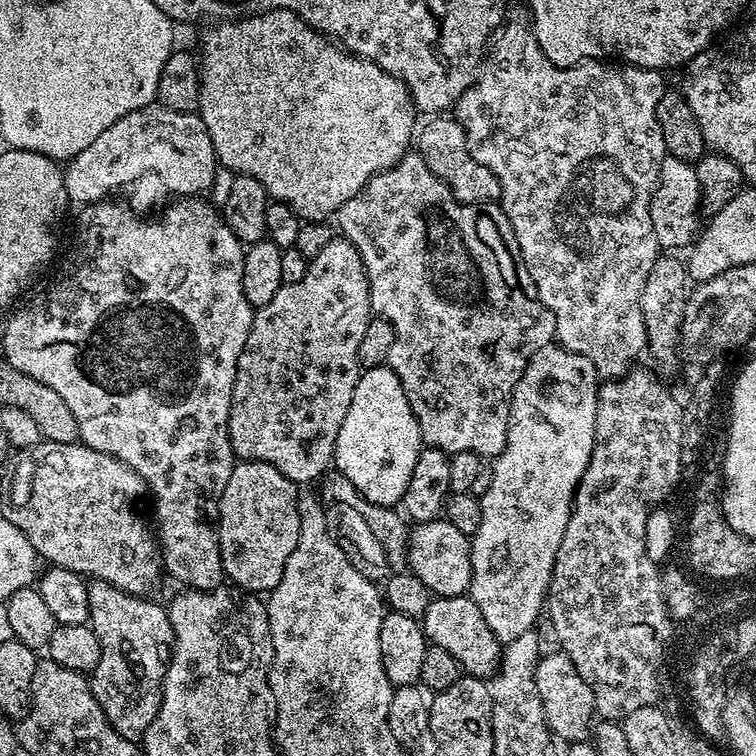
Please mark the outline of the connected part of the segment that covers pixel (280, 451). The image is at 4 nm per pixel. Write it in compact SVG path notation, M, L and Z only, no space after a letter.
M333 238L328 245L322 248L320 254L309 259L306 278L302 278L302 282L283 284L278 290L278 294L274 294L274 298L270 298L270 302L266 302L266 306L255 309L250 334L246 338L246 346L238 358L238 370L234 378L234 390L230 402L230 418L228 419L230 446L237 461L257 460L258 462L266 462L270 466L274 466L274 470L286 474L286 478L290 478L293 484L297 486L308 484L311 480L317 479L316 481L319 481L333 467L338 430L342 430L342 418L346 418L346 410L350 410L350 398L354 398L354 386L362 371L359 362L359 347L362 336L366 333L368 321L373 316L370 286L366 278L364 263L358 250L354 248L351 242L343 238Z

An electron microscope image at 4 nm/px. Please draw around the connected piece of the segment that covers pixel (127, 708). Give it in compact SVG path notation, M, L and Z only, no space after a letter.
M89 579L87 586L88 619L94 634L98 634L100 643L98 666L90 674L92 693L98 706L102 706L106 718L114 726L114 730L118 730L122 738L139 741L150 722L154 722L164 693L164 675L168 669L174 642L174 630L170 626L167 607L163 603L155 604L154 601L148 600L152 598L124 592L105 580Z

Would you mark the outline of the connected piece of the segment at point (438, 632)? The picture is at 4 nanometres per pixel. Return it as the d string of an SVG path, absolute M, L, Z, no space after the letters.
M471 595L437 596L431 602L422 617L424 634L429 641L443 646L454 654L460 664L461 673L481 678L492 678L500 667L502 645L500 639L486 626L486 618L482 618L482 610L473 602Z

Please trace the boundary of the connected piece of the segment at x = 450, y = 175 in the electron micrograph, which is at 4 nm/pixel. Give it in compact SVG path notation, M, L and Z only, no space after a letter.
M436 114L419 125L418 135L415 137L414 144L420 153L420 157L442 180L452 192L452 198L459 200L461 204L486 204L499 201L500 183L498 178L474 154L470 154L466 134L462 126L448 114Z

